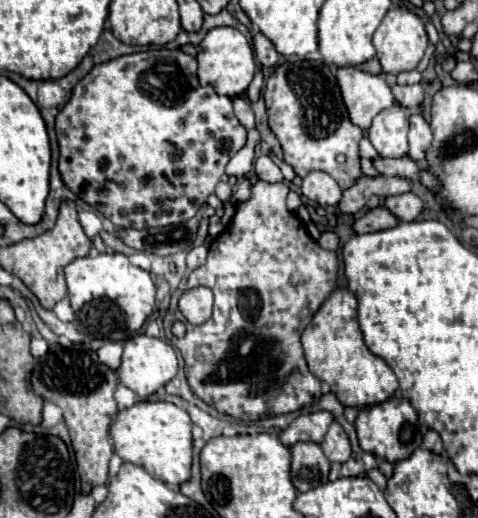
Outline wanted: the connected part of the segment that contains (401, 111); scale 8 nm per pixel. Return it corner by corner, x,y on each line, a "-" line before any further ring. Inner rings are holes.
400,103
380,111
368,129
368,139
380,157
404,157
408,153
408,119
412,111

